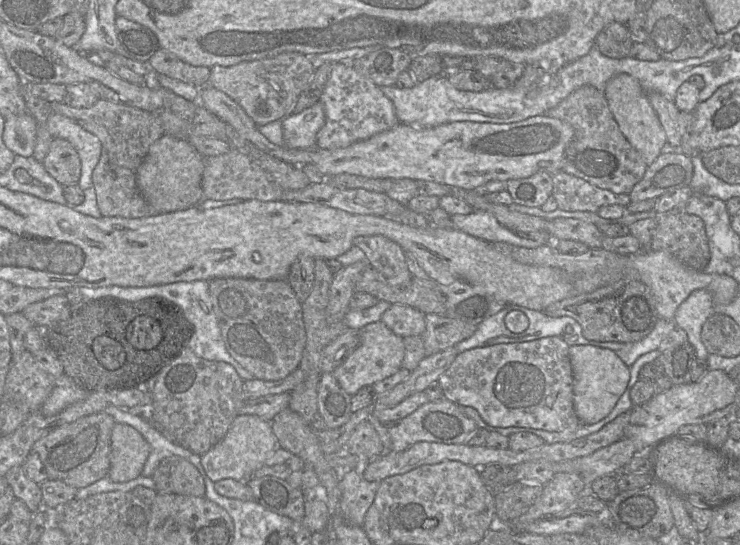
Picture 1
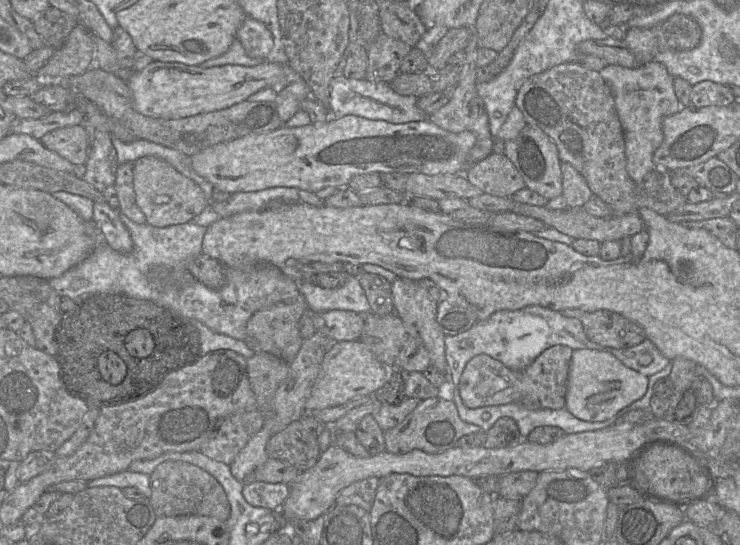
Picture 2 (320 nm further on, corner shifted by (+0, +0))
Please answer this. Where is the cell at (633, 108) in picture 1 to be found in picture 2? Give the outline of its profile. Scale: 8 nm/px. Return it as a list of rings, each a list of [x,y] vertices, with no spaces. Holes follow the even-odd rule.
[[[656,61],[636,68],[608,64],[599,73],[613,93],[624,133],[627,172],[638,186],[656,169],[653,156],[664,140],[663,119],[681,111],[680,102],[674,91],[674,77],[669,74],[664,64]]]

